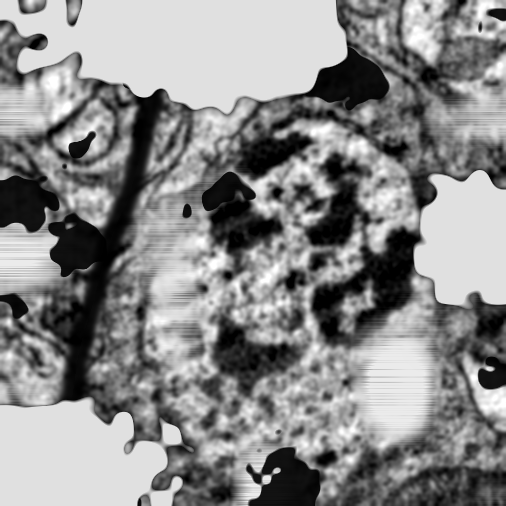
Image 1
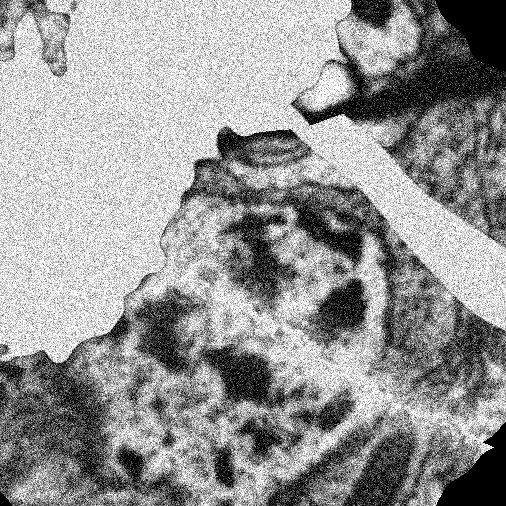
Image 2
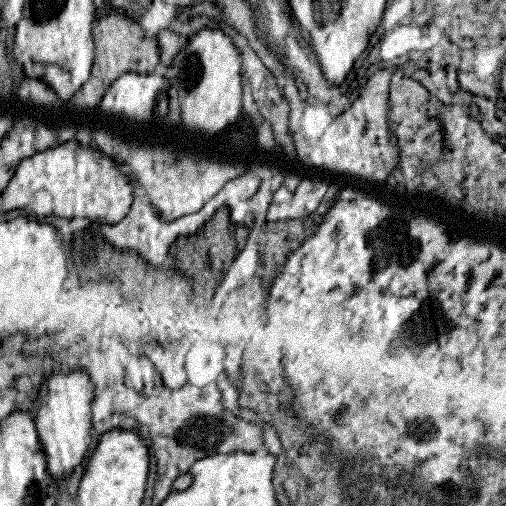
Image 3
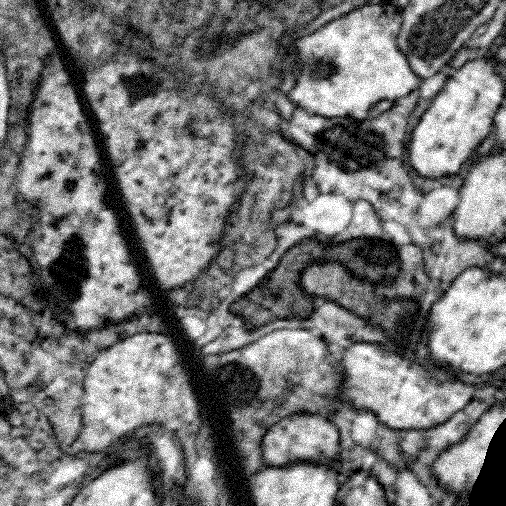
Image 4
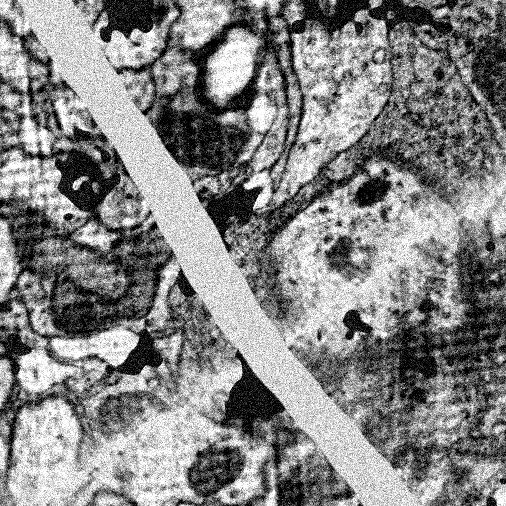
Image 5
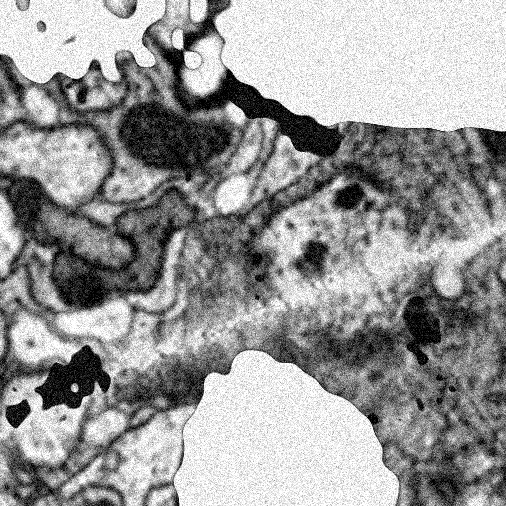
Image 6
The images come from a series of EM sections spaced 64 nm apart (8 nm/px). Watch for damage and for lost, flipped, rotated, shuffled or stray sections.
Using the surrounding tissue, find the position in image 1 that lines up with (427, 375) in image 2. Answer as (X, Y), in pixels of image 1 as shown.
(449, 140)

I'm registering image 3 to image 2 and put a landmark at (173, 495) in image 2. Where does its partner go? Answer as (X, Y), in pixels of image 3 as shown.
(496, 472)

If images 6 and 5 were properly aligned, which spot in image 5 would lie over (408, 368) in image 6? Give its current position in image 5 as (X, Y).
(445, 351)

